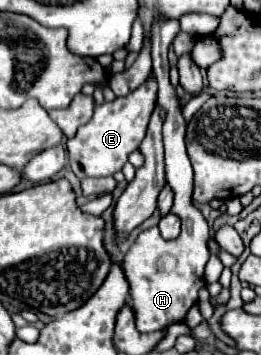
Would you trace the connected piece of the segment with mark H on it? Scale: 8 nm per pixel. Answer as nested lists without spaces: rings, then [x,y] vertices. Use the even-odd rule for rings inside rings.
[[[156,17],[154,19],[154,31],[152,31],[152,71],[158,81],[158,105],[168,111],[166,121],[164,121],[164,147],[166,147],[166,181],[170,183],[174,191],[174,205],[170,213],[178,215],[182,219],[182,233],[174,241],[162,239],[158,227],[142,231],[132,247],[128,249],[122,269],[126,275],[126,281],[130,285],[130,297],[128,305],[134,311],[136,317],[136,329],[140,333],[154,333],[154,331],[164,331],[174,323],[184,321],[186,313],[190,307],[198,301],[198,291],[206,285],[204,281],[204,267],[210,259],[208,251],[208,237],[210,229],[202,213],[194,207],[192,203],[192,189],[194,189],[194,171],[190,165],[190,159],[186,155],[186,145],[184,145],[184,133],[186,133],[186,123],[178,105],[178,95],[176,89],[170,85],[168,79],[168,47],[172,45],[174,37],[180,31],[178,19],[166,19],[166,17]]]

